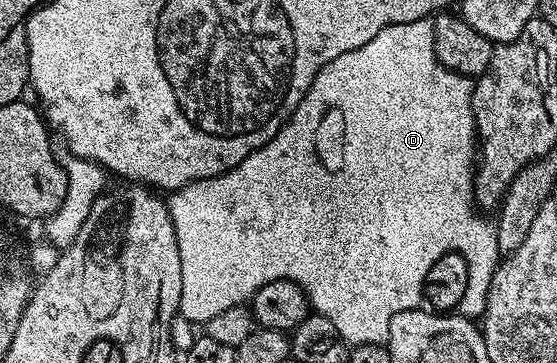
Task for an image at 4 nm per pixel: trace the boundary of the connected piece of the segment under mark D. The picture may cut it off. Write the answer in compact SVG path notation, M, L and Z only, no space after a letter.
M419 22L419 23L416 23L416 24L390 24L390 25L388 25L388 26L387 26L387 28L385 28L385 29L384 29L384 30L380 30L380 34L376 34L376 38L372 38L372 39L370 39L370 41L368 41L368 42L364 42L364 46L360 46L360 50L348 50L348 54L340 54L340 58L332 58L332 62L328 62L328 66L324 66L324 67L323 67L323 68L322 68L322 69L321 69L321 70L320 70L320 74L316 74L316 78L315 78L315 79L314 79L314 81L313 81L313 82L312 82L312 86L308 86L308 90L307 90L307 91L306 91L306 93L305 93L305 94L304 94L304 98L300 98L300 102L299 102L299 103L298 103L298 105L297 105L297 106L296 106L296 110L295 110L295 111L294 111L294 112L293 112L293 114L291 114L291 115L290 115L290 117L288 117L288 118L287 118L287 120L286 120L286 122L285 122L285 124L283 124L283 125L282 125L282 128L281 128L281 129L280 129L280 130L279 130L279 131L278 131L278 133L276 133L276 135L274 135L274 137L273 137L273 138L272 138L272 139L271 139L271 140L269 140L269 142L268 142L268 143L266 143L266 144L265 144L265 145L264 145L264 146L260 146L260 147L259 147L259 148L258 148L258 149L256 149L256 151L255 151L255 152L253 152L253 153L252 153L252 154L248 154L248 158L244 158L244 162L240 162L240 163L239 163L239 164L238 164L238 165L237 165L237 166L236 166L236 167L235 167L235 168L233 168L233 169L232 169L232 171L231 171L231 172L225 172L225 173L224 173L224 174L220 174L220 175L219 175L219 176L208 176L208 177L205 177L205 178L199 178L199 179L197 179L197 180L194 180L194 181L193 181L193 182L192 182L192 183L191 183L191 184L185 184L185 185L184 185L184 187L182 187L182 188L179 188L179 189L177 189L177 191L175 191L175 192L174 192L174 193L173 193L173 194L174 194L174 195L175 195L175 196L174 196L174 197L172 197L172 198L171 198L171 197L169 197L169 200L168 200L168 207L169 207L169 210L170 210L170 218L171 218L171 220L172 220L172 226L173 226L173 227L174 227L174 230L175 230L175 234L176 234L176 242L177 242L177 243L178 243L178 249L179 249L179 250L180 250L180 266L181 266L181 267L182 267L182 285L181 285L181 286L180 286L180 306L179 306L179 307L178 307L178 310L179 310L179 313L180 313L180 314L181 314L181 316L182 316L182 317L183 317L183 318L184 318L184 319L186 319L186 320L188 320L188 321L191 321L191 322L205 322L205 321L208 321L208 320L211 320L211 319L212 319L212 318L216 318L216 314L224 314L224 310L228 310L228 309L229 309L229 308L231 308L231 307L232 307L232 306L236 306L236 305L237 305L237 304L240 304L240 305L245 305L245 304L246 304L246 303L247 303L247 301L249 301L249 300L250 300L250 299L251 299L251 298L252 298L252 297L253 297L253 296L254 296L254 295L255 295L255 294L256 294L256 293L257 293L257 292L258 292L258 288L259 288L259 287L260 287L260 286L268 286L268 282L276 282L276 281L277 281L277 280L291 280L291 281L292 281L292 282L296 282L296 283L297 283L297 284L298 284L298 285L300 285L300 286L301 286L301 288L302 288L302 289L303 289L303 290L304 290L304 294L305 294L305 295L306 295L306 297L307 297L307 298L308 298L308 299L309 299L309 300L310 300L310 306L311 306L311 309L313 309L313 311L314 311L314 312L315 312L315 313L317 313L317 315L320 315L320 316L323 316L323 317L324 317L324 318L328 318L328 322L332 322L332 326L336 326L336 330L340 330L340 338L344 338L344 342L345 342L345 343L346 343L346 345L348 345L348 346L357 346L357 345L361 345L361 344L378 344L378 345L385 345L385 344L386 344L386 343L387 343L387 341L389 341L389 339L390 339L390 327L391 327L391 326L392 326L392 318L393 318L393 317L394 317L394 316L395 316L395 315L396 315L396 314L400 314L400 313L401 313L401 312L403 312L403 311L404 311L404 310L412 310L412 309L413 309L413 308L416 308L416 307L419 307L419 305L421 305L421 304L422 304L422 303L423 303L423 300L424 300L424 297L423 297L423 294L422 294L422 291L423 291L423 290L424 290L424 278L428 278L428 270L432 270L432 262L436 262L436 258L440 258L440 257L441 257L441 256L443 256L443 255L444 255L444 254L448 254L448 253L449 253L449 252L458 252L458 253L460 253L460 255L462 255L462 257L463 257L463 258L464 258L464 262L468 262L468 290L467 290L467 291L466 291L466 300L467 300L467 301L470 301L470 302L472 302L472 300L478 300L478 304L479 304L479 305L482 305L482 306L484 306L484 305L486 305L486 303L487 303L487 302L488 302L488 290L489 290L489 289L490 289L490 287L491 287L491 286L492 286L492 278L493 278L493 277L494 277L494 272L495 272L495 270L496 270L496 269L497 269L497 268L498 268L498 266L499 266L499 263L500 263L500 253L499 253L499 251L498 251L498 239L497 239L497 238L496 238L496 227L495 227L495 225L494 225L494 224L493 224L493 223L491 223L491 221L490 221L490 224L489 224L489 222L488 222L488 221L486 221L486 220L485 220L485 218L484 218L484 217L482 217L482 216L477 216L477 214L478 214L478 215L482 215L482 214L479 214L479 213L478 213L478 212L477 212L477 211L476 211L476 205L475 205L475 203L474 203L474 167L475 167L475 164L476 164L476 137L475 137L475 135L474 135L474 115L473 115L473 114L472 114L472 98L473 98L473 97L474 97L474 86L473 86L473 83L472 83L472 80L471 80L471 77L468 77L468 76L461 76L461 74L459 74L459 73L458 73L458 72L450 72L450 71L449 71L449 70L448 70L448 69L446 69L446 67L445 67L445 66L444 66L444 65L442 65L442 63L441 63L441 62L439 62L439 61L438 61L438 59L437 59L437 58L436 58L436 50L435 50L435 49L434 49L434 26L433 26L433 23L430 23L430 22Z

